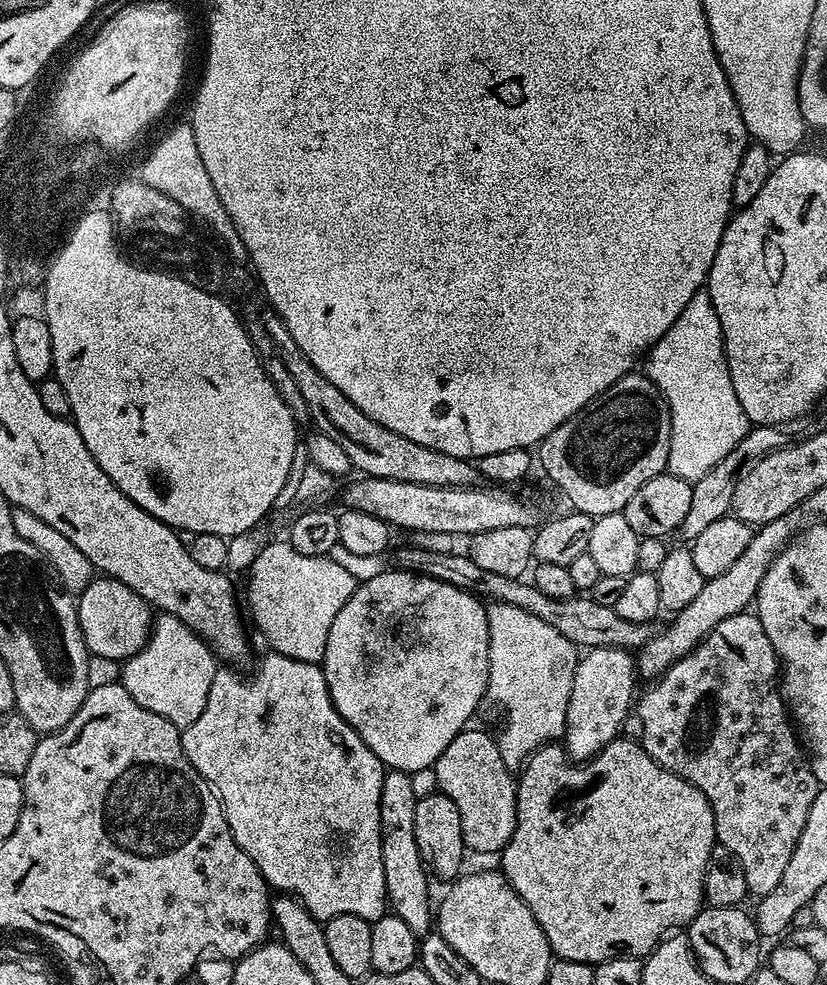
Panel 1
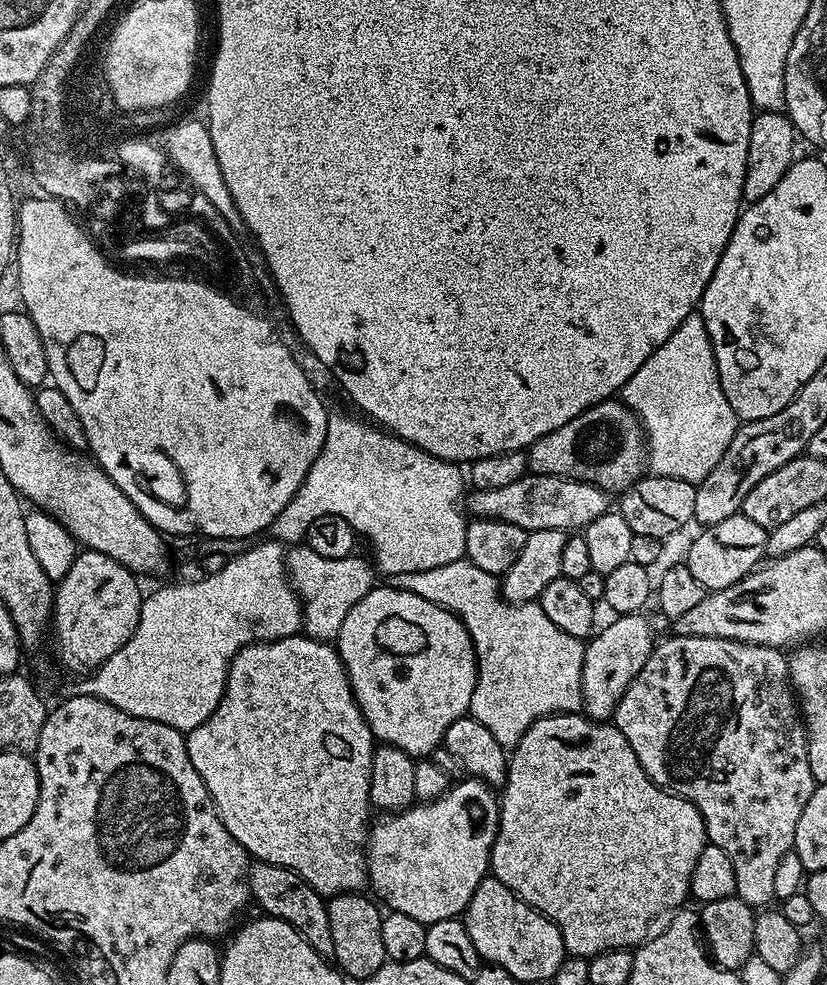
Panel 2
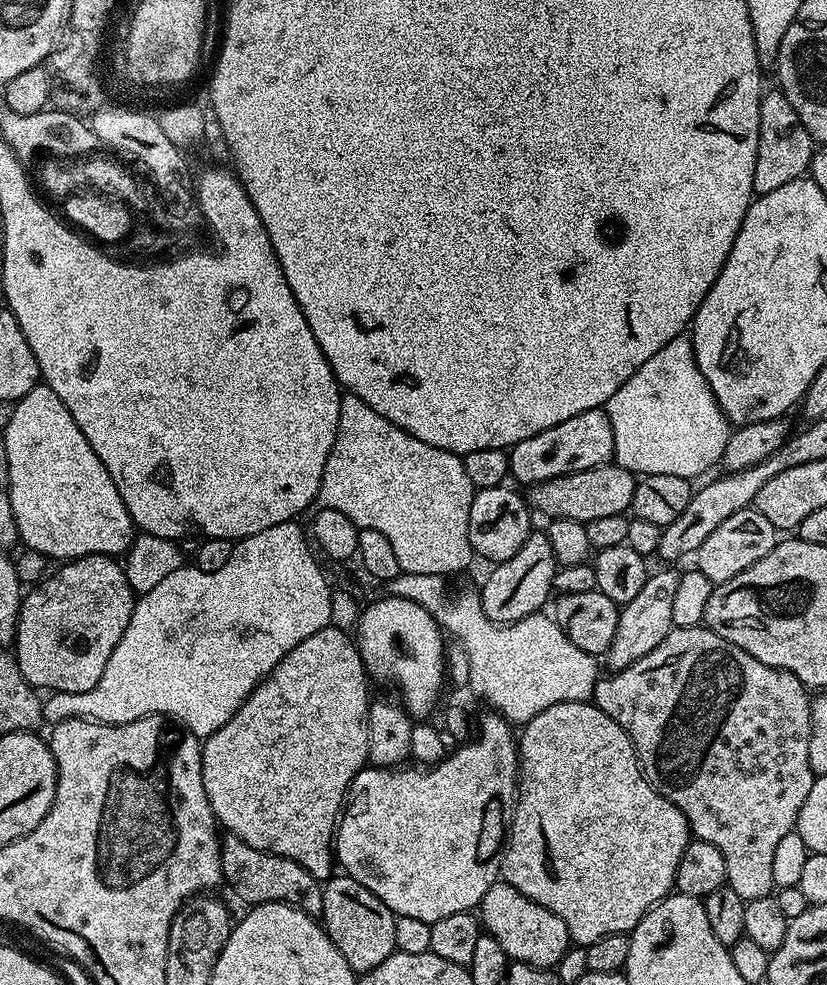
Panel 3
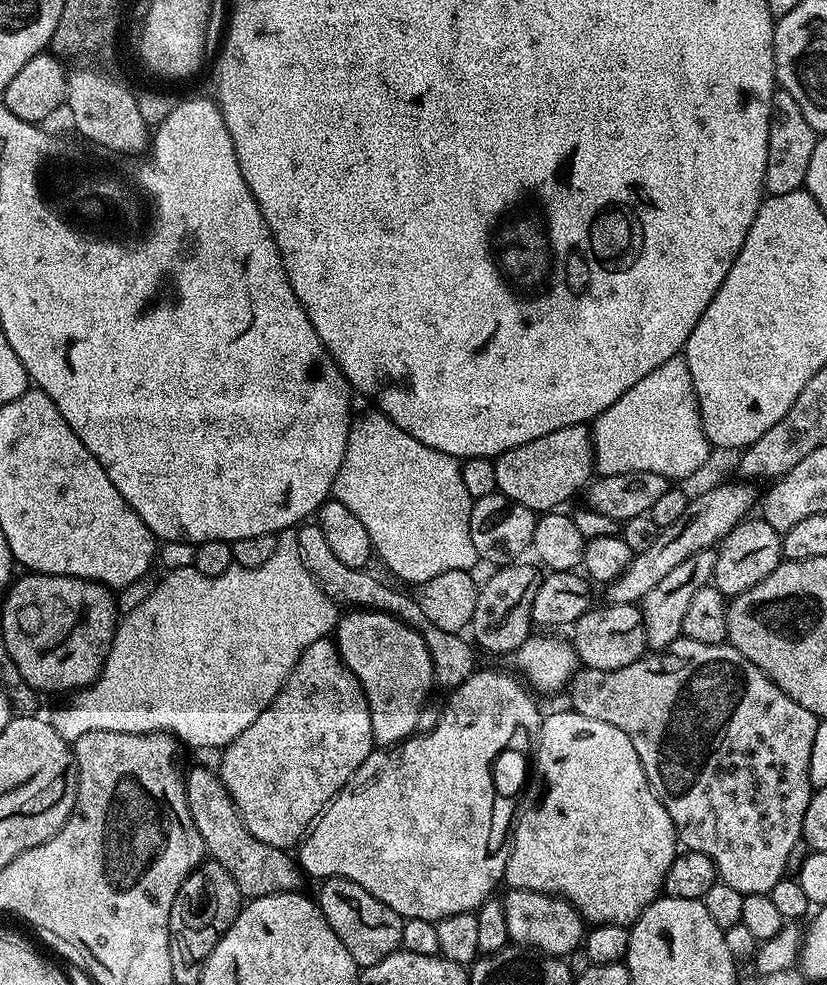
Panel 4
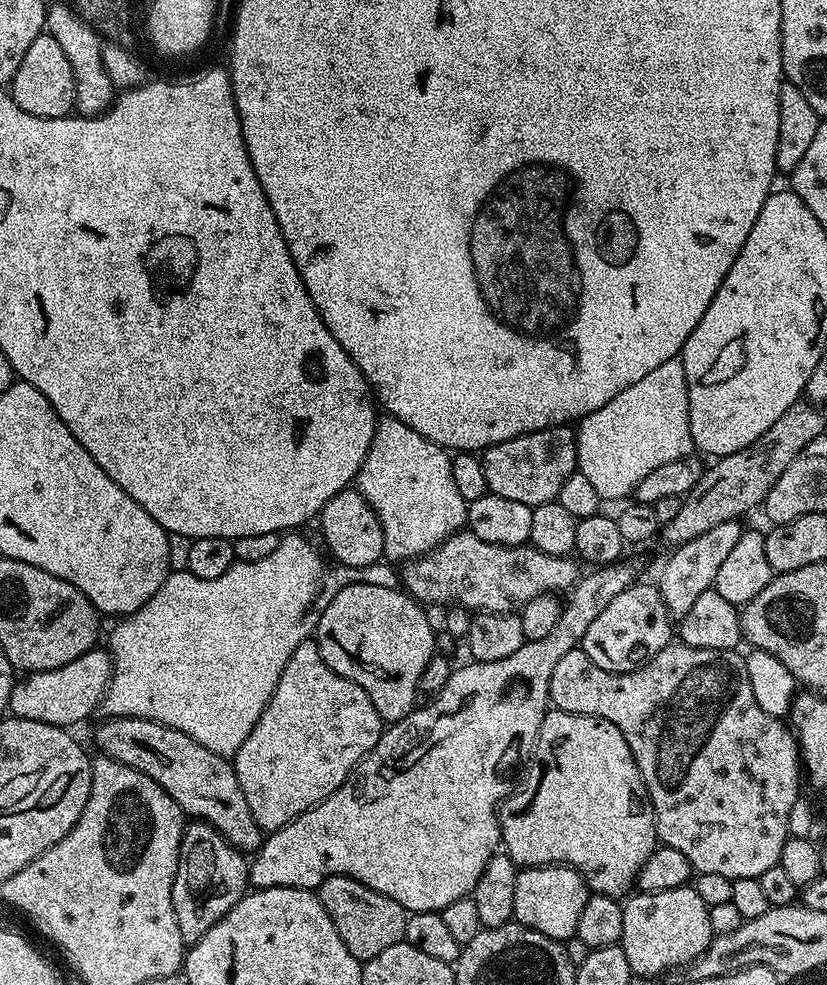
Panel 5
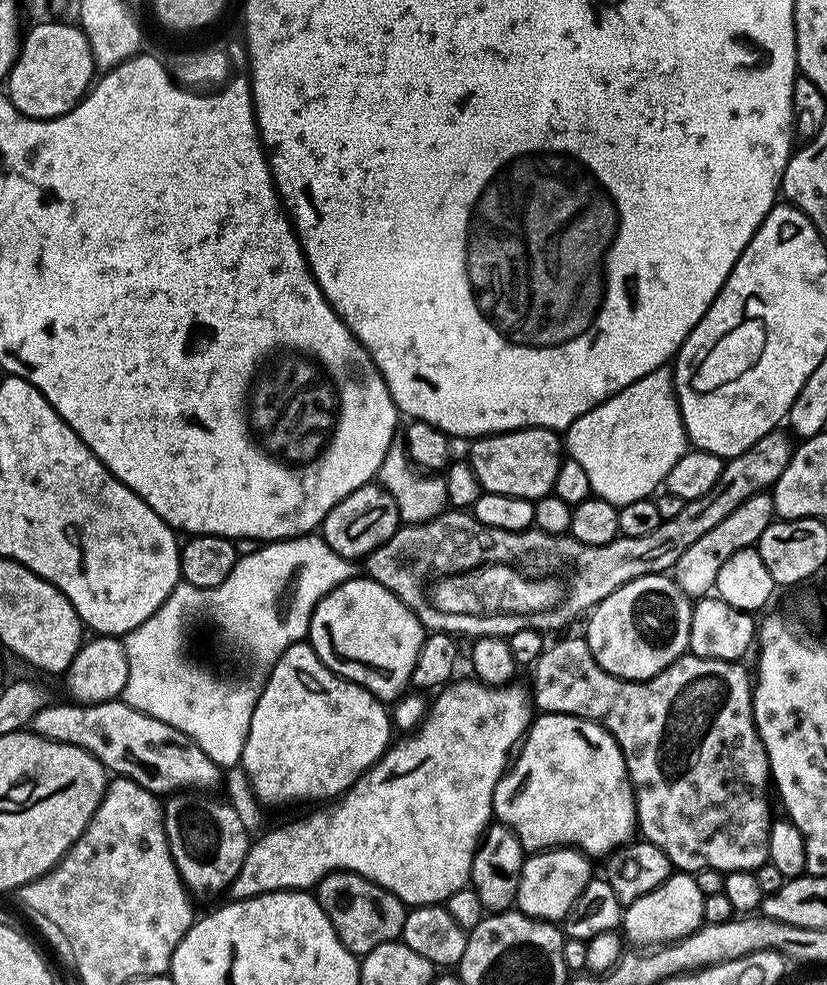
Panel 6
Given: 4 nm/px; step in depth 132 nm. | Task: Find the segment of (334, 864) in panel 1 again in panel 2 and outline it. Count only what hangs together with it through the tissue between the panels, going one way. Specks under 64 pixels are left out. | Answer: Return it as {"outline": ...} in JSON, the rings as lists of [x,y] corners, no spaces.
{"outline":[[[307,634],[287,636],[281,640],[265,640],[258,644],[247,644],[230,662],[224,696],[218,702],[214,714],[202,722],[202,726],[187,733],[190,762],[202,778],[206,790],[216,804],[220,820],[230,830],[230,834],[248,851],[249,857],[266,864],[277,864],[289,868],[325,898],[341,896],[344,892],[361,891],[368,878],[366,845],[370,831],[370,766],[374,751],[374,737],[366,718],[356,705],[352,687],[348,681],[348,671],[340,660],[340,654],[331,643],[314,640]]]}

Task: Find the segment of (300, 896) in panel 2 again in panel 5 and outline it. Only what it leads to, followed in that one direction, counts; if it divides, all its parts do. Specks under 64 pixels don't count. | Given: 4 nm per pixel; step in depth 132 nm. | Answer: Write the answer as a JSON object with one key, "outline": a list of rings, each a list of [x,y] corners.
{"outline":[[[113,716],[101,721],[96,728],[96,744],[103,755],[146,774],[163,792],[174,798],[181,812],[214,826],[241,852],[255,853],[263,844],[265,833],[254,822],[235,767],[225,757],[206,750],[206,746],[194,742],[194,738],[153,720]]]}

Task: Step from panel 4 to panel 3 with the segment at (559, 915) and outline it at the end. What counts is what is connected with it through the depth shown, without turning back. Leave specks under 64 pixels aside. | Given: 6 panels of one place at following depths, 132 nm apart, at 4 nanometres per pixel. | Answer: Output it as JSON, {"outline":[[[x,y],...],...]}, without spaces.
{"outline":[[[497,882],[490,886],[490,890],[486,890],[478,905],[478,916],[487,935],[497,940],[507,959],[512,962],[521,960],[522,963],[528,964],[524,966],[529,969],[555,969],[552,967],[567,954],[568,948],[570,949],[568,931],[562,918],[550,914],[550,910],[538,906],[509,884]]]}

